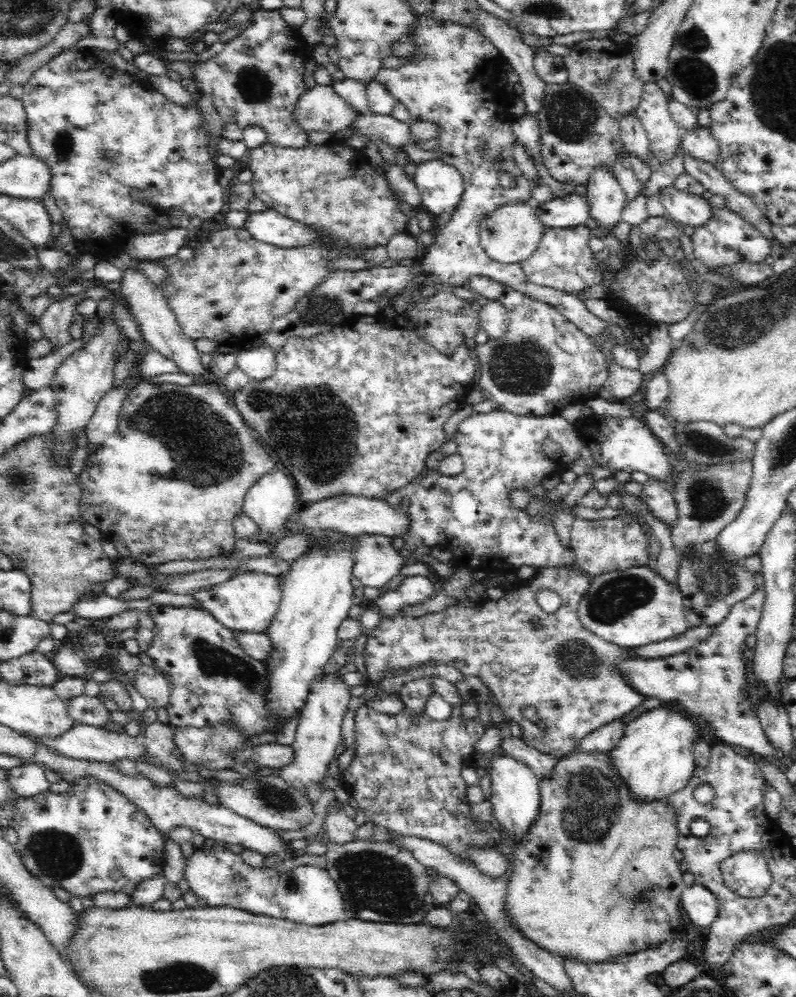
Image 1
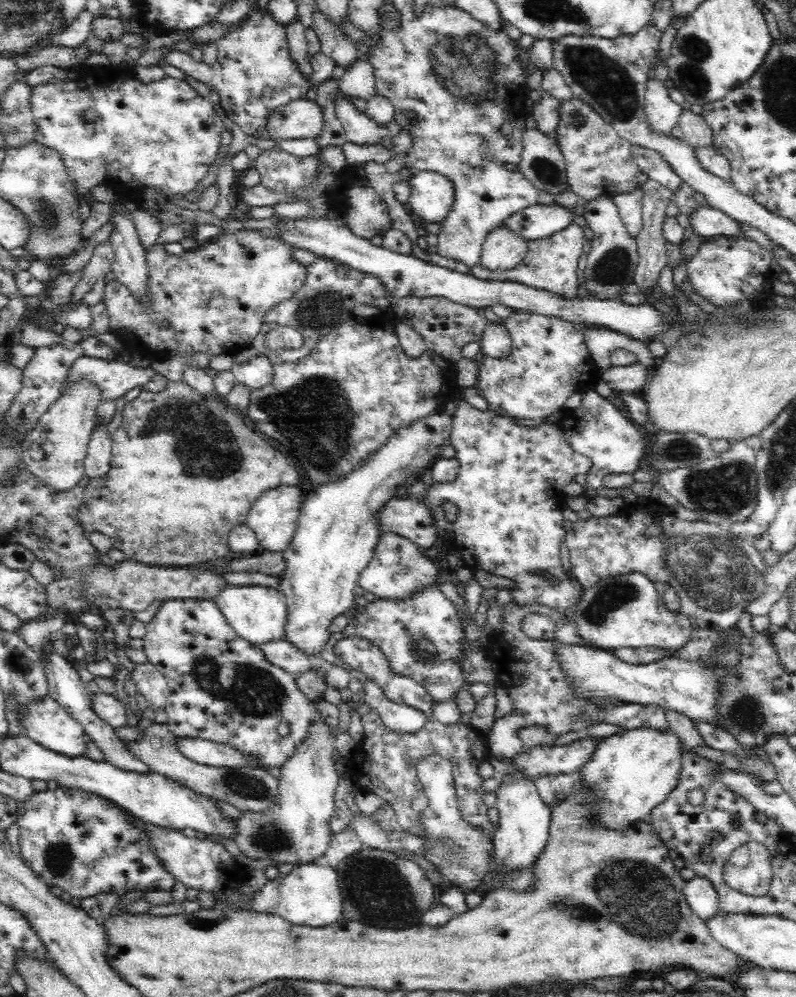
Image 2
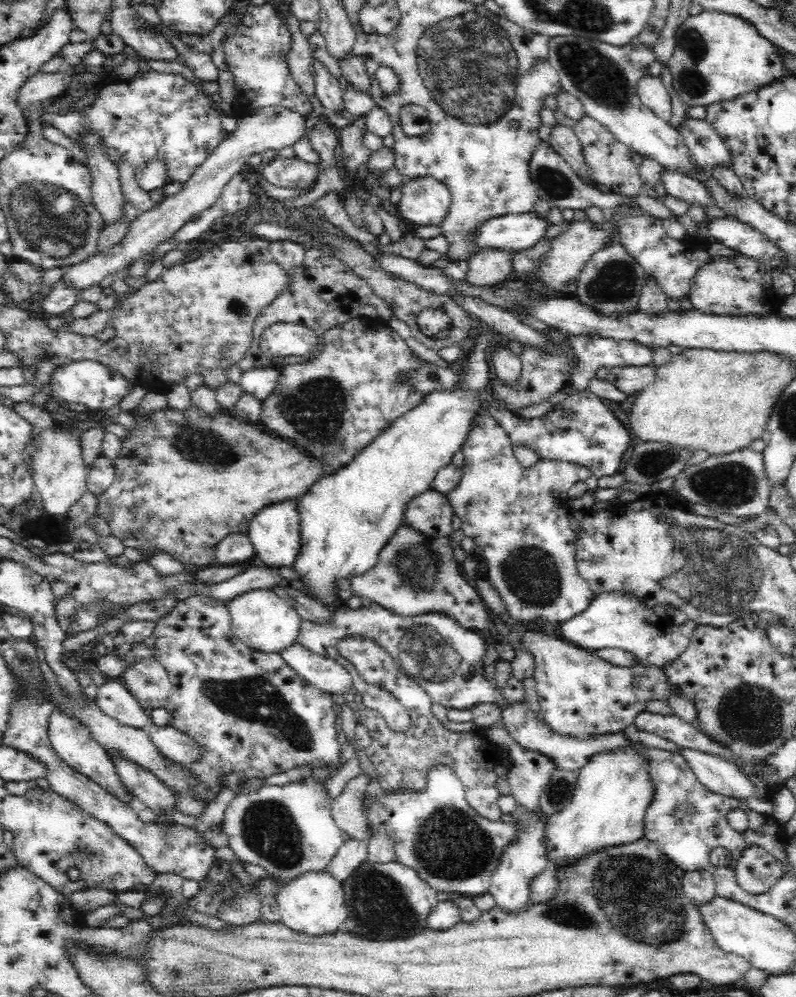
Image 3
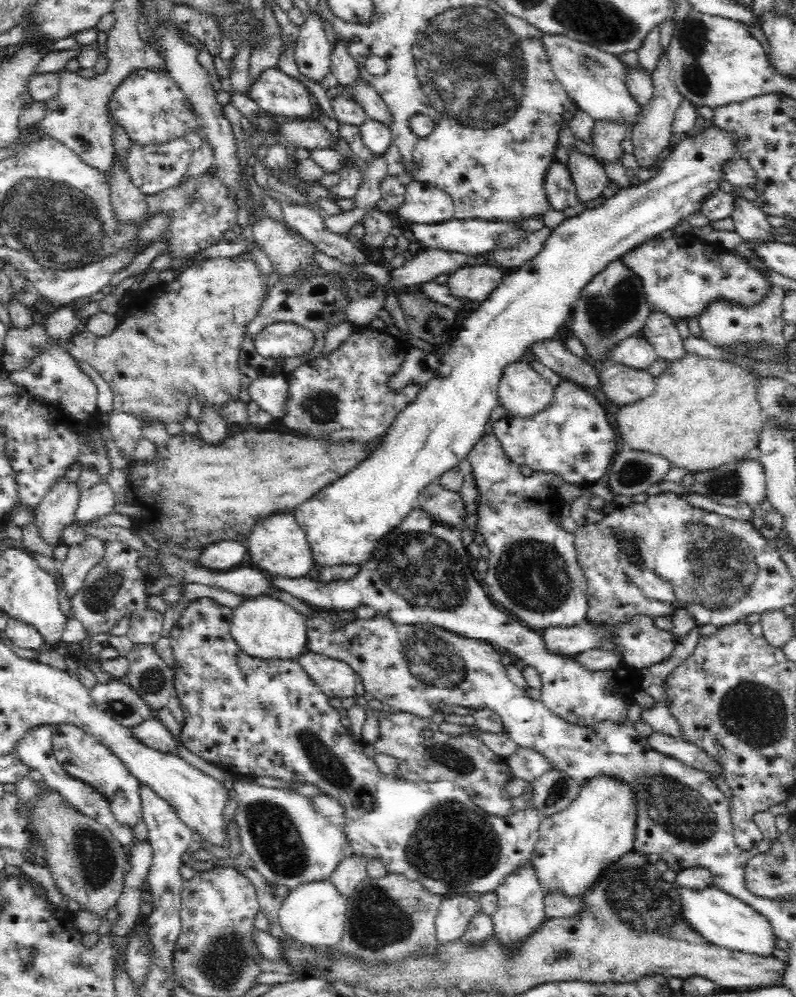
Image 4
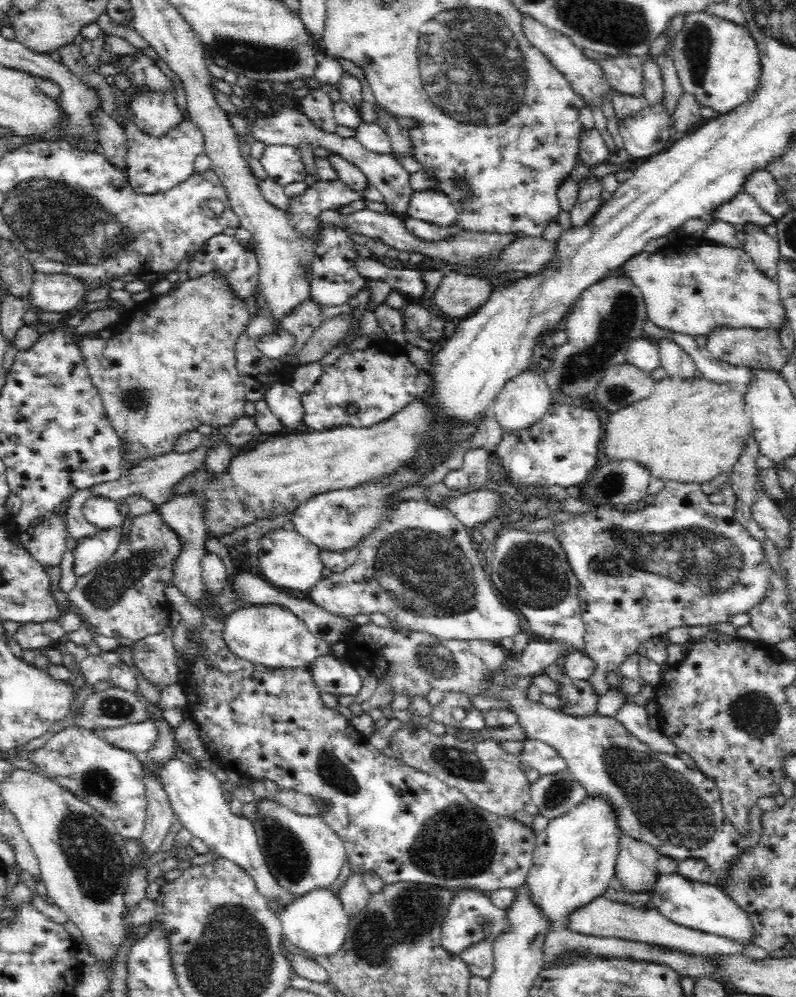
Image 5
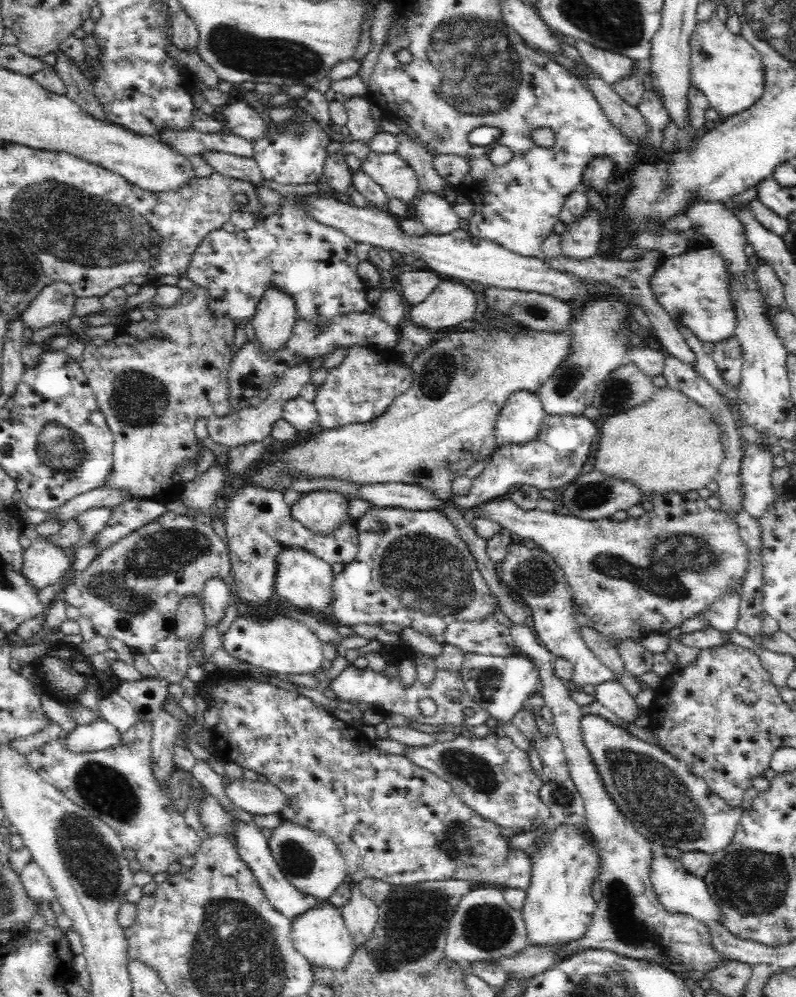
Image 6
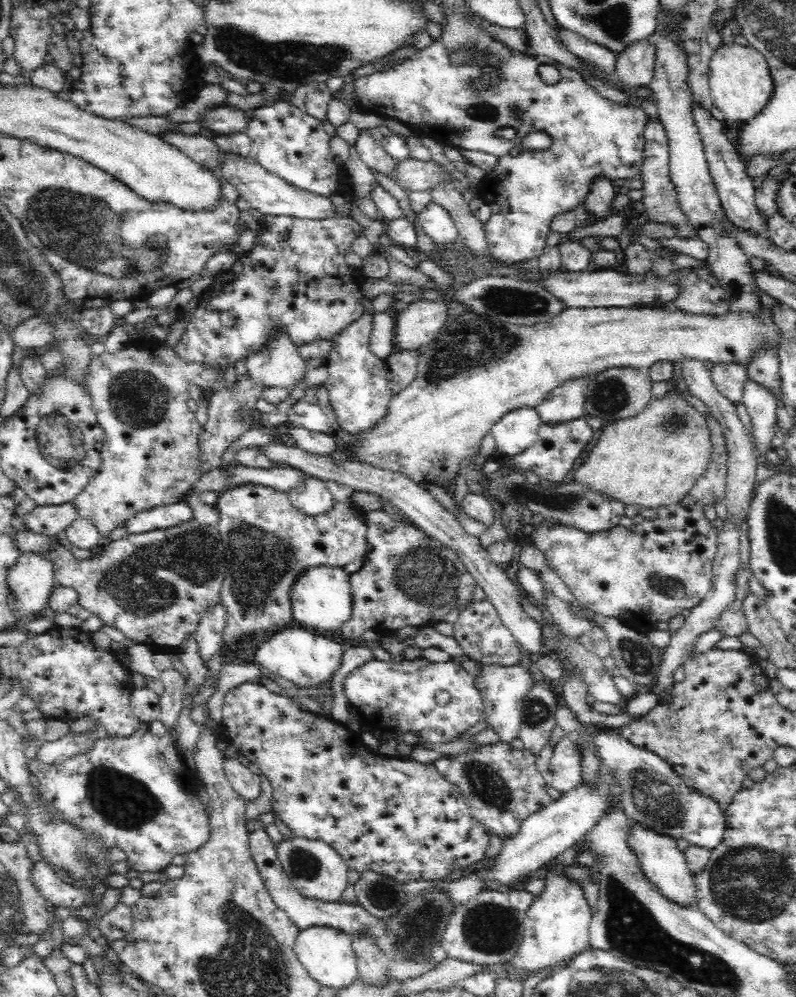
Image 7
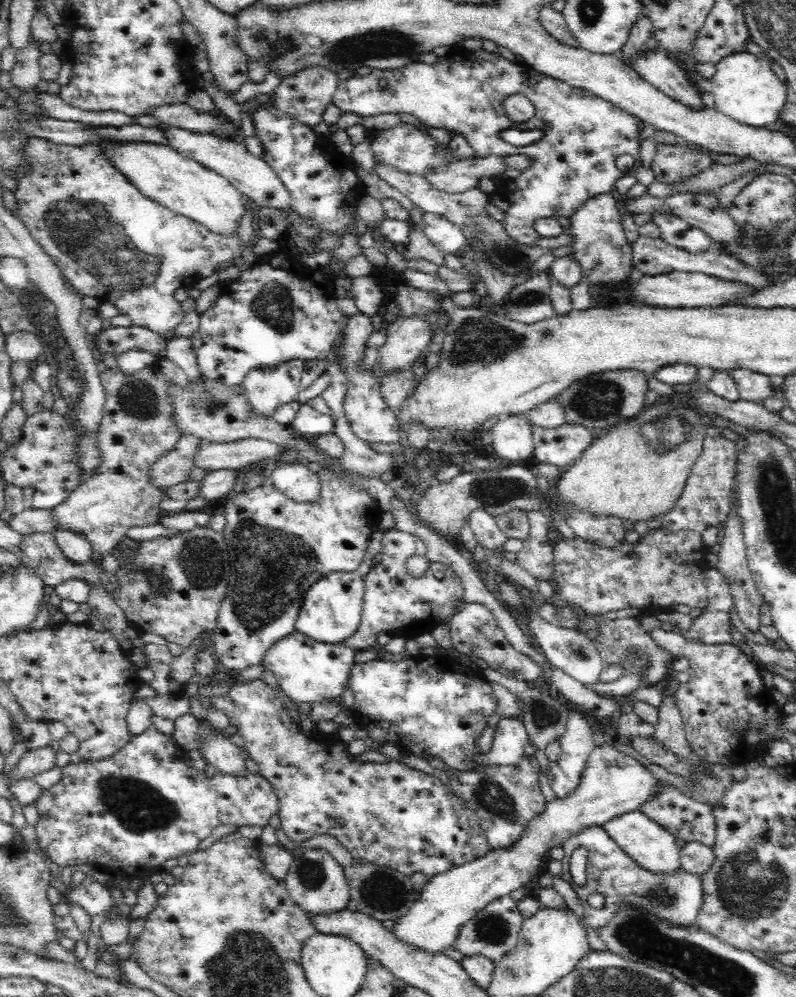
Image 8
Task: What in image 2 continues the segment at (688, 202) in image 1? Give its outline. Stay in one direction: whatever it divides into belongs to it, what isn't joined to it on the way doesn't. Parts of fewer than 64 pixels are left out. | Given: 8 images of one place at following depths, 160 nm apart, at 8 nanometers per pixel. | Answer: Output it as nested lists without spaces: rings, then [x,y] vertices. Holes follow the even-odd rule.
[[[703,204],[698,205],[696,210],[688,215],[687,226],[690,226],[695,234],[705,238],[725,236],[736,240],[738,236],[744,236],[738,222]]]

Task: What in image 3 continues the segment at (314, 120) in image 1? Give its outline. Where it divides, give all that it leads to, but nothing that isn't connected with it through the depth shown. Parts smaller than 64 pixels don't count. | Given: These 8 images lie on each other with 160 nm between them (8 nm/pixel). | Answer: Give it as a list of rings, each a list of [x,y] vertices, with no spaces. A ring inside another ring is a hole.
[[[282,106],[256,108],[251,110],[248,116],[238,119],[238,127],[234,132],[226,133],[221,144],[210,154],[205,161],[183,183],[183,188],[176,195],[167,195],[165,200],[158,203],[156,208],[146,210],[132,222],[128,232],[122,240],[112,249],[98,251],[94,256],[80,262],[80,264],[65,267],[66,272],[60,279],[68,288],[88,290],[92,286],[100,286],[104,278],[110,274],[120,272],[122,268],[129,268],[140,260],[142,256],[151,254],[160,244],[168,240],[177,230],[180,230],[190,218],[198,212],[210,208],[218,198],[224,186],[237,173],[246,168],[246,161],[254,154],[261,154],[266,150],[279,151],[282,148],[291,147],[305,135],[306,118],[292,113]]]

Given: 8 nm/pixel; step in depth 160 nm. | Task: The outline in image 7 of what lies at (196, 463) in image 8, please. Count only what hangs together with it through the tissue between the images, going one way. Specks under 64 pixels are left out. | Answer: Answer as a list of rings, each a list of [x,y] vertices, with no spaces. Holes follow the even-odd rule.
[[[274,441],[264,444],[264,446],[254,446],[256,452],[260,452],[262,456],[266,456],[279,466],[288,466],[300,470],[302,473],[314,475],[316,478],[325,480],[340,481],[355,491],[364,491],[388,498],[402,513],[410,520],[414,521],[420,528],[430,537],[438,540],[443,546],[448,547],[456,555],[458,559],[466,566],[476,583],[484,589],[486,598],[498,611],[502,623],[511,631],[515,642],[522,648],[523,652],[544,655],[542,653],[542,631],[543,628],[536,620],[533,620],[524,612],[522,599],[524,592],[516,588],[516,584],[508,578],[504,571],[496,565],[489,557],[487,550],[481,545],[478,537],[470,535],[464,531],[464,527],[456,520],[456,517],[447,509],[444,509],[430,492],[420,486],[420,484],[412,481],[410,477],[384,468],[375,467],[358,460],[344,458],[344,462],[340,466],[334,466],[331,457],[322,457],[320,455],[310,454],[298,447],[286,446],[275,443]]]

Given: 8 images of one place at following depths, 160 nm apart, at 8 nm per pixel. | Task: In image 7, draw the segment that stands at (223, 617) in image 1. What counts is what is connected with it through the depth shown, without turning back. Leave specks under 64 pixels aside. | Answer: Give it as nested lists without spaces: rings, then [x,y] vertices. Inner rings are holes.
[[[294,625],[290,629],[275,633],[265,642],[260,642],[254,650],[254,658],[279,680],[288,680],[298,688],[317,688],[338,672],[344,650],[343,642],[337,637],[310,633]]]

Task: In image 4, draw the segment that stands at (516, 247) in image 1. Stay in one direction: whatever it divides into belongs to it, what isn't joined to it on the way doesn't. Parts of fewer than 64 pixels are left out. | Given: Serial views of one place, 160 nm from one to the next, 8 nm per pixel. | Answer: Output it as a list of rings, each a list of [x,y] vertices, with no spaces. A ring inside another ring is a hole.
[[[468,266],[452,272],[445,285],[450,294],[460,302],[481,303],[490,296],[505,274],[506,272],[495,266]]]

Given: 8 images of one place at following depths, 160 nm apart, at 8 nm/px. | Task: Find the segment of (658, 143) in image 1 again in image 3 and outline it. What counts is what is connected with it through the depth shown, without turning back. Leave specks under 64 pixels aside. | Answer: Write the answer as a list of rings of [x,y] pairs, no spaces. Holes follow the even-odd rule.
[[[644,75],[638,80],[637,88],[642,105],[669,123],[672,120],[672,102],[660,76]]]

